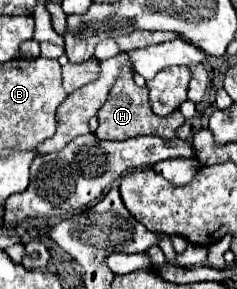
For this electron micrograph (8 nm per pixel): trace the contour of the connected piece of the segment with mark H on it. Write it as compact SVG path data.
M122 74L122 78L118 78L116 86L110 90L108 100L102 104L102 108L98 110L98 130L96 136L102 140L126 140L126 138L134 138L134 136L142 136L142 134L154 134L160 138L176 138L176 128L184 124L184 116L176 110L170 116L156 116L148 104L148 90L146 86L138 88L132 80L132 74Z

